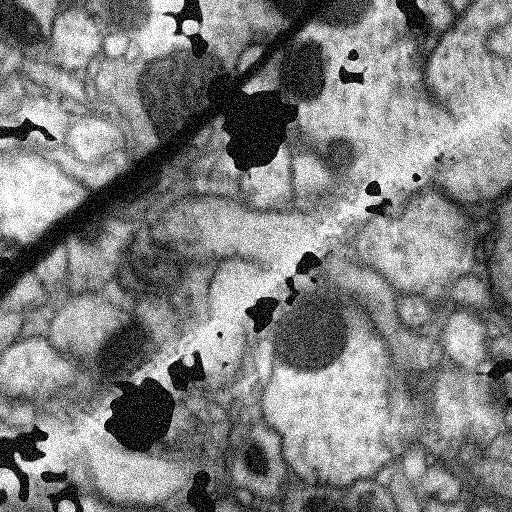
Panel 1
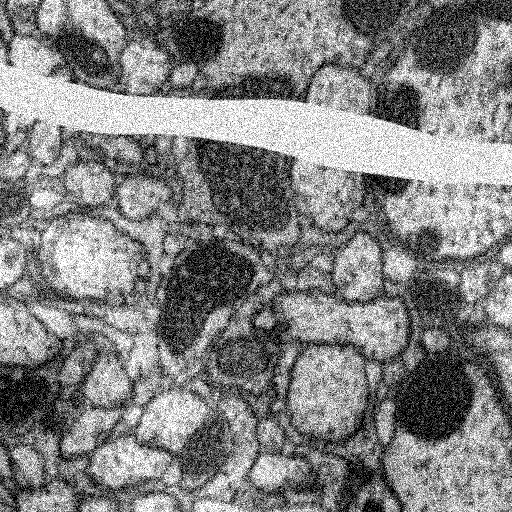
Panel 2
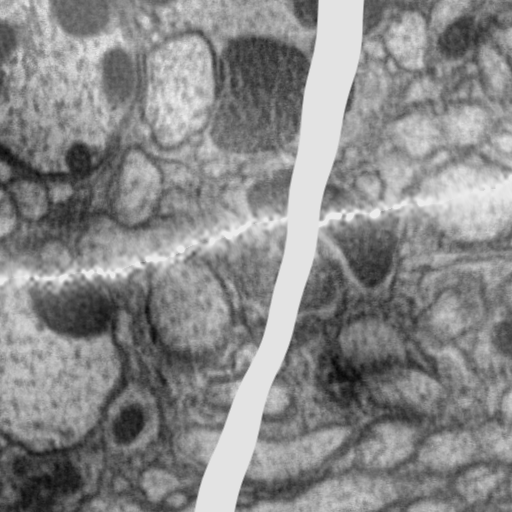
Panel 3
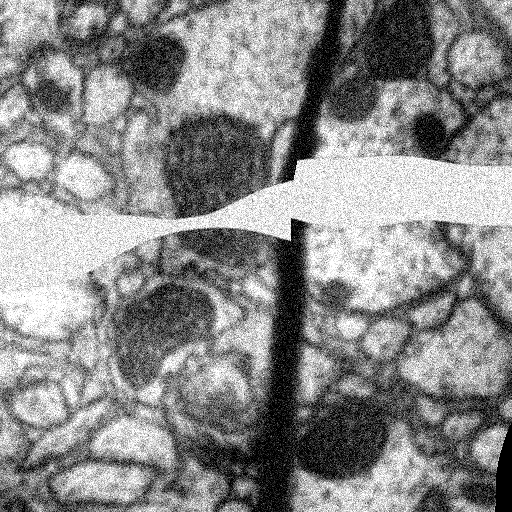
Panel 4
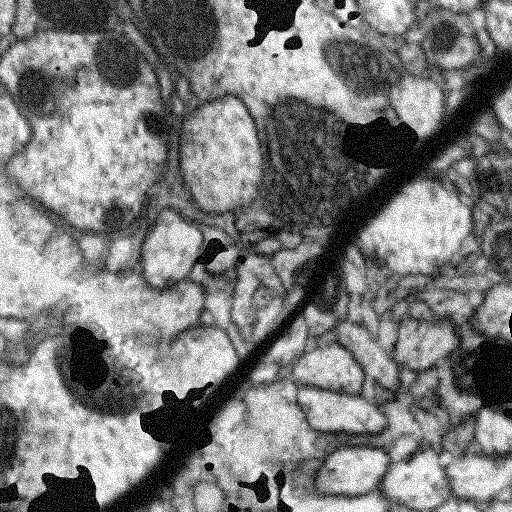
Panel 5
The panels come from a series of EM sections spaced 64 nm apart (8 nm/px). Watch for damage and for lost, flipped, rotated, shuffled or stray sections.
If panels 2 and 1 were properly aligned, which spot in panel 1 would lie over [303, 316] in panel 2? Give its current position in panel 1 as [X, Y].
[215, 225]

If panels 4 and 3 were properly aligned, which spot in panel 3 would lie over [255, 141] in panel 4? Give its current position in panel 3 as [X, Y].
[228, 56]

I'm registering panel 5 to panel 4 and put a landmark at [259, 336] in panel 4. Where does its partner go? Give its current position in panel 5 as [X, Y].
[252, 276]

